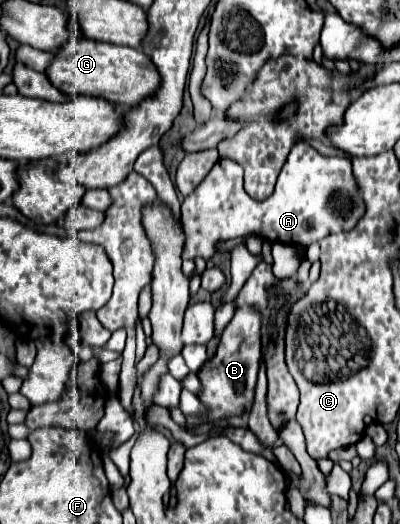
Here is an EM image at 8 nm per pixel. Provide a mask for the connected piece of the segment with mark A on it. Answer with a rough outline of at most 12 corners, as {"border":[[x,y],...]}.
{"border":[[291,148],[255,202],[219,160],[181,204],[183,260],[259,234],[309,246],[363,216],[349,158]]}

